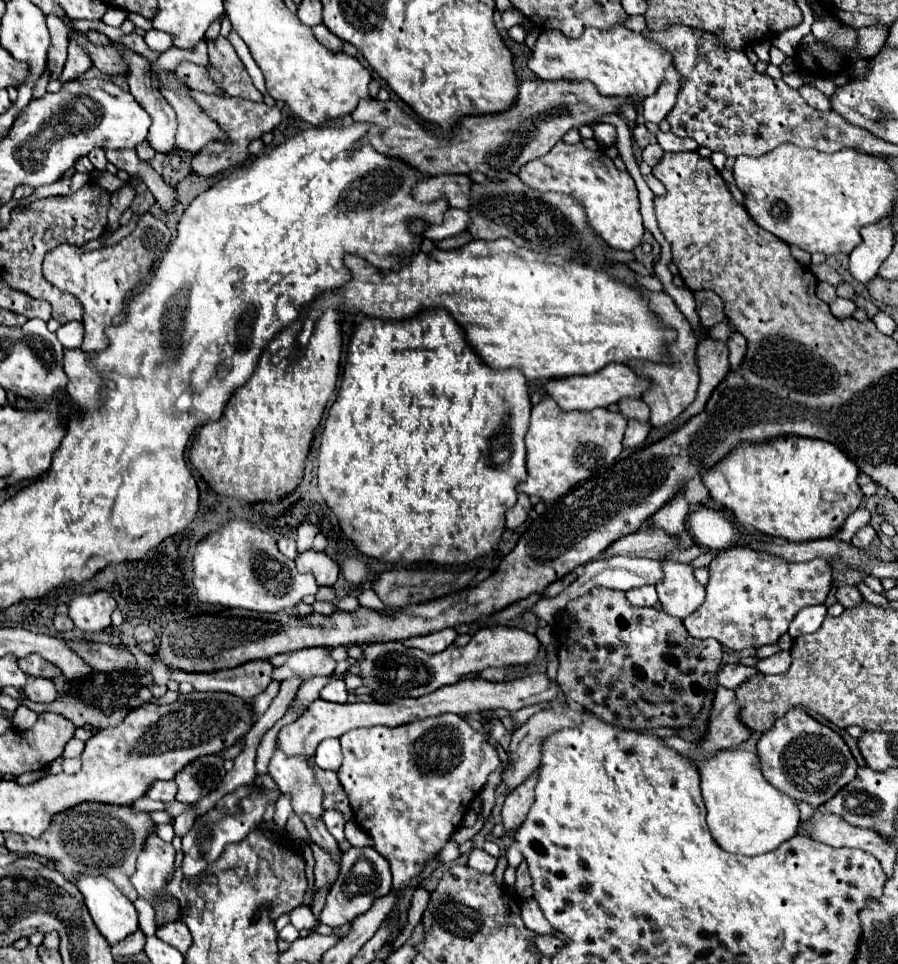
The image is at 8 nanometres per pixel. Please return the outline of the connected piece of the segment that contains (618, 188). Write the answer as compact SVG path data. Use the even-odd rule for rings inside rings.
M559 141L547 155L523 165L519 169L519 179L539 191L561 191L579 199L587 211L591 227L613 249L633 251L641 243L645 227L639 213L635 181L627 171L619 171L601 151L591 151L583 143L565 145Z

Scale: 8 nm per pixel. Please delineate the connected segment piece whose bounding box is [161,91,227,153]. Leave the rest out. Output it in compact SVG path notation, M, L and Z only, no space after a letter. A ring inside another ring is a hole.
M177 91L161 93L177 113L177 147L181 151L199 153L209 141L227 139L223 129L189 97L179 95Z

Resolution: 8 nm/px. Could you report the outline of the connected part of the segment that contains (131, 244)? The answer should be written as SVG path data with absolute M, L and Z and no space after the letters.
M143 213L137 221L137 227L117 245L103 247L91 253L83 253L79 247L71 245L59 245L45 255L43 275L49 279L49 283L59 287L61 291L75 295L83 303L83 351L103 351L109 345L105 329L111 325L113 317L123 311L127 295L143 283L143 279L149 275L155 257L161 253L161 249L165 251L169 241L171 233L167 225L161 219L155 219L151 213Z

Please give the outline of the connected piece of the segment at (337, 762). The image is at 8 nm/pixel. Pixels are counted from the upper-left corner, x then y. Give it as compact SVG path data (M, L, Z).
M325 739L317 747L315 763L317 763L317 767L321 767L325 771L339 771L341 763L343 763L343 753L341 753L339 739Z

